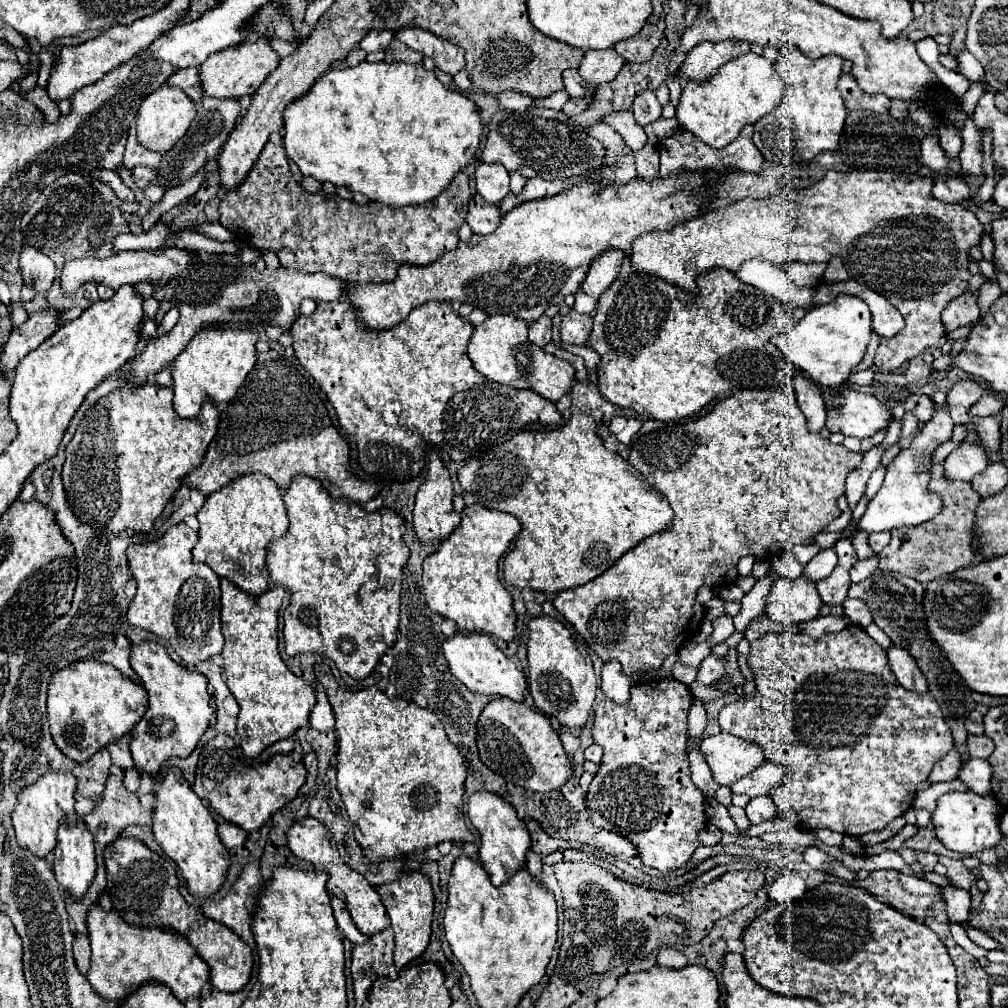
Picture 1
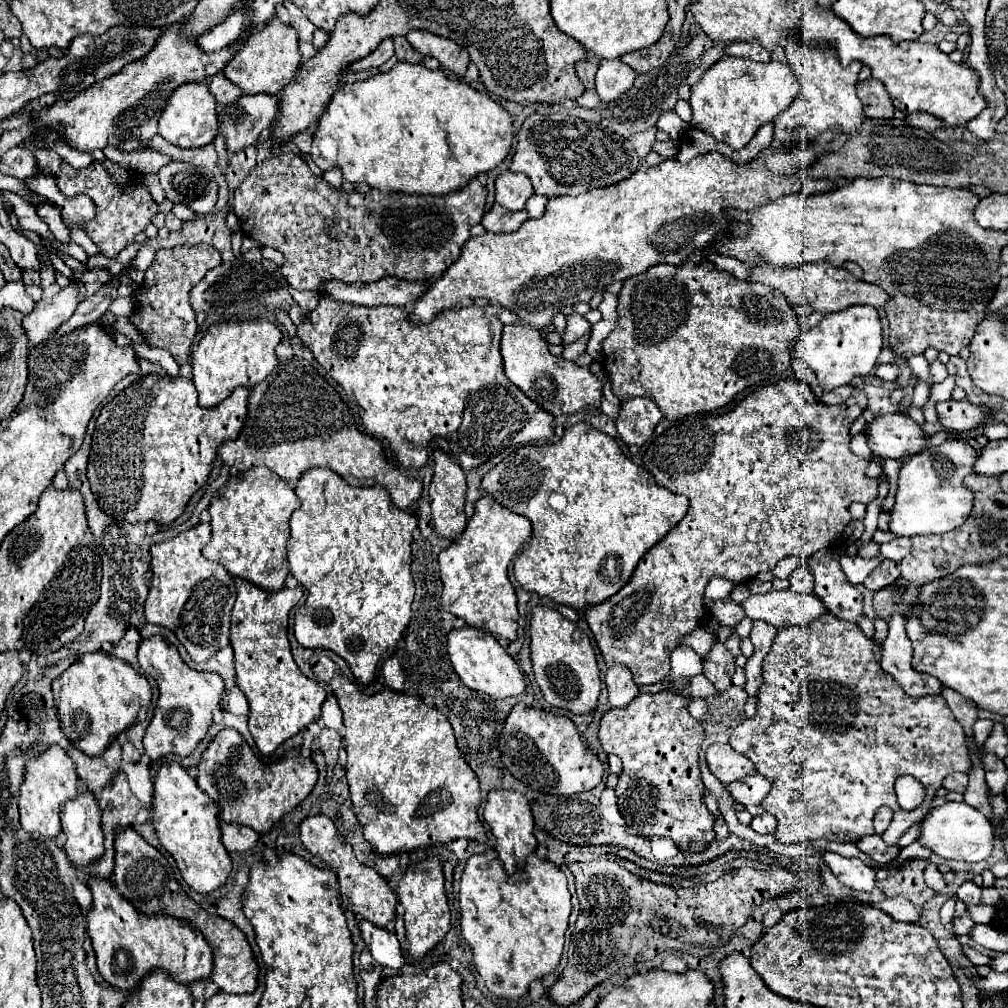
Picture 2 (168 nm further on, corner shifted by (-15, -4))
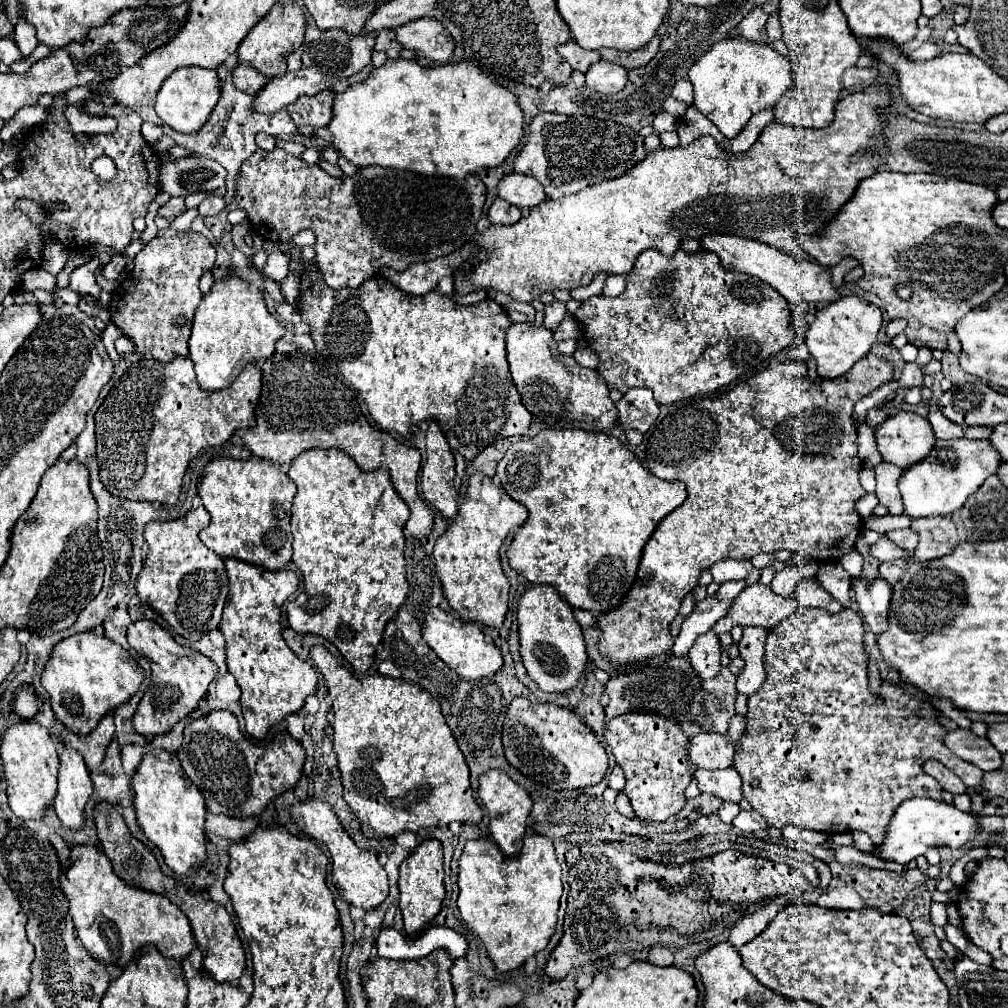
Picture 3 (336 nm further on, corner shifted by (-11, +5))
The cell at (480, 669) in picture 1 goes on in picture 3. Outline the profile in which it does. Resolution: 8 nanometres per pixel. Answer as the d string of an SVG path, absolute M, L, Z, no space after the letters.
M431 608L431 612L425 616L423 638L449 668L453 668L461 678L465 678L469 682L475 682L481 678L491 678L503 666L501 650L483 636L481 628L475 622L465 622L441 608Z

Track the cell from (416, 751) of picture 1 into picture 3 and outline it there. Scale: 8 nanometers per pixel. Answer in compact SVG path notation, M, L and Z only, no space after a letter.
M325 646L311 648L311 660L321 670L329 696L333 700L333 748L339 760L343 798L361 822L361 832L367 838L393 838L403 830L417 832L419 828L447 826L451 822L479 824L483 814L473 800L469 784L469 768L455 738L445 724L439 702L405 680L387 678L381 674L355 674L345 658L333 656Z

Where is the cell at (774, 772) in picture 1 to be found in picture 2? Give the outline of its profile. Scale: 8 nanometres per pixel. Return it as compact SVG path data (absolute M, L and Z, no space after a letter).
M755 773L755 775L745 777L743 781L735 781L735 783L727 785L727 791L735 803L741 803L747 807L747 805L759 805L763 801L763 797L767 795L769 787L771 787L771 781L765 779L763 775Z

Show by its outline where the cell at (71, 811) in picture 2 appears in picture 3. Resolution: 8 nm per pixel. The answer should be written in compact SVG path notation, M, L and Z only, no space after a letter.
M63 746L59 758L59 790L53 808L65 828L81 830L85 826L85 806L93 796L93 782L77 750Z

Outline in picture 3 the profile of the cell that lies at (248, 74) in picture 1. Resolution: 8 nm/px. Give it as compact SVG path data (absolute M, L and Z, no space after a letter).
M289 2L287 6L275 4L263 20L245 36L245 40L237 48L237 58L243 64L249 64L257 72L261 72L267 78L283 76L287 72L287 56L295 52L303 44L303 32L305 32L305 16L299 6Z

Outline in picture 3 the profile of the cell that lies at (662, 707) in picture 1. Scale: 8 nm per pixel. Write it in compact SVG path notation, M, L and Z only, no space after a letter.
M649 710L625 712L605 724L603 738L625 772L627 784L623 792L629 796L631 808L639 818L665 822L687 804L685 788L691 782L691 764L687 760L689 736L675 720Z

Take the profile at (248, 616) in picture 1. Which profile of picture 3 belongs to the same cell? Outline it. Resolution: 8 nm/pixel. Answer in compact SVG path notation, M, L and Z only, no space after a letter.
M235 558L225 560L229 576L229 600L223 610L221 632L227 642L227 666L241 688L241 708L247 732L265 738L269 728L297 714L305 698L317 690L317 674L311 664L299 660L281 636L281 606L297 590L293 570L265 570Z

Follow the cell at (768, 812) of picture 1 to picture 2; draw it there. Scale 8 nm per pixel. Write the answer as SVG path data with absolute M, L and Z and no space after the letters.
M763 813L759 817L753 817L751 825L749 825L753 831L757 833L775 833L775 827L777 827L777 821L775 817L771 817L769 813Z

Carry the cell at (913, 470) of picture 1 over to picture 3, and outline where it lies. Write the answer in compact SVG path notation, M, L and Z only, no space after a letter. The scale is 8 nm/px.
M937 440L929 456L917 464L907 466L899 478L903 514L917 520L957 512L967 502L967 498L983 484L983 480L997 472L999 464L999 454L991 448L989 440Z

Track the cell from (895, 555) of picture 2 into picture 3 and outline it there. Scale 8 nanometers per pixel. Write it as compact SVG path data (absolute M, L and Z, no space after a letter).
M907 528L907 530L891 530L891 532L887 532L885 534L893 544L897 544L899 548L903 548L905 552L913 552L915 550L915 544L917 544L917 534L911 530L911 528Z

